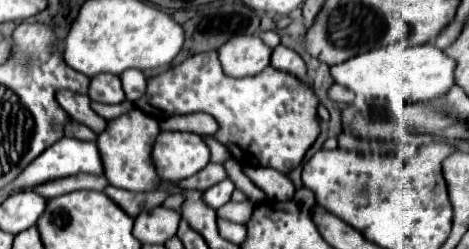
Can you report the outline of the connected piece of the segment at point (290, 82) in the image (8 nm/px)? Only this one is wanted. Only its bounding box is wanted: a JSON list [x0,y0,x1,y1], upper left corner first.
[142,52,320,174]

